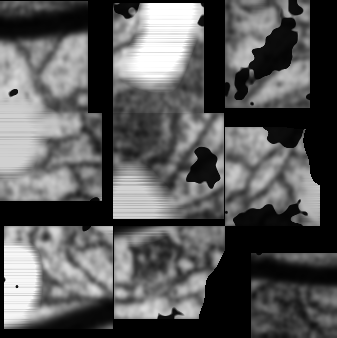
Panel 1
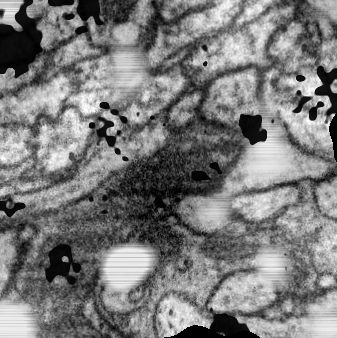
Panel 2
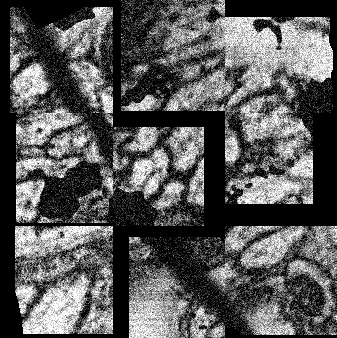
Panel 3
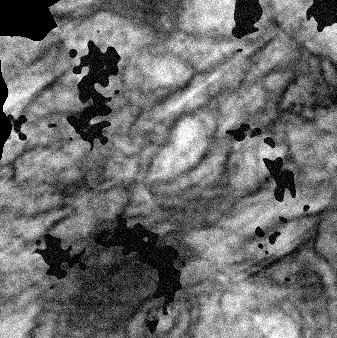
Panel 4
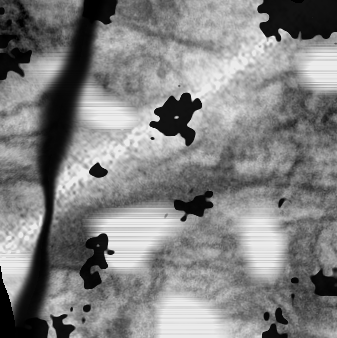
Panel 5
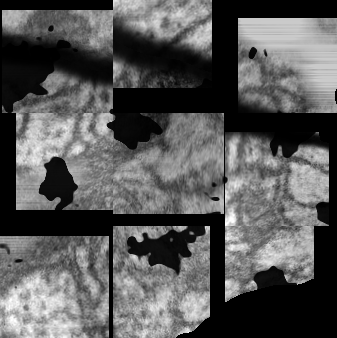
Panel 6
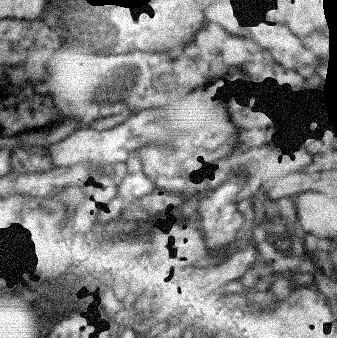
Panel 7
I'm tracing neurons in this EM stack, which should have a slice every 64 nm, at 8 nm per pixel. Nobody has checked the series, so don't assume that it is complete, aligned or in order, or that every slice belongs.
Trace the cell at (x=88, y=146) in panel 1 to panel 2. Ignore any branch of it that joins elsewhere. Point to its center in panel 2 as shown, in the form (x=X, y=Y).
(x=65, y=57)

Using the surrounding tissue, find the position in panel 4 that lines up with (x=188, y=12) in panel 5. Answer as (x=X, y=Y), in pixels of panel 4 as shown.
(x=192, y=3)

